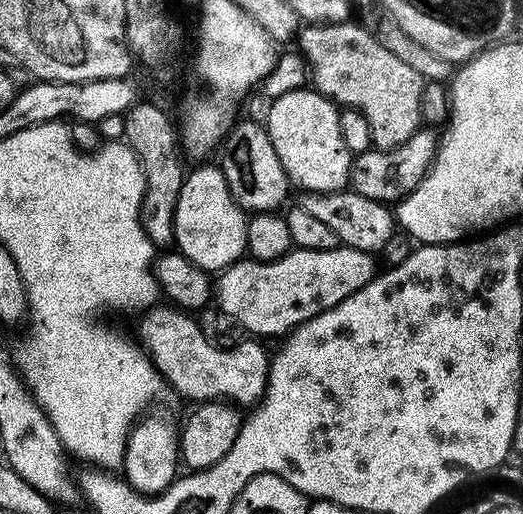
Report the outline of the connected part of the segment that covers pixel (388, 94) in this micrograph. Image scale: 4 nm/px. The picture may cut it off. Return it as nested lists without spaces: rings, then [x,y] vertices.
[[[349,19],[339,23],[312,23],[298,33],[299,52],[307,62],[307,72],[315,92],[346,109],[357,109],[370,123],[370,135],[377,150],[394,149],[406,143],[421,128],[420,100],[424,97],[425,78],[410,64],[402,62],[393,52],[386,50],[371,29],[363,29]]]

